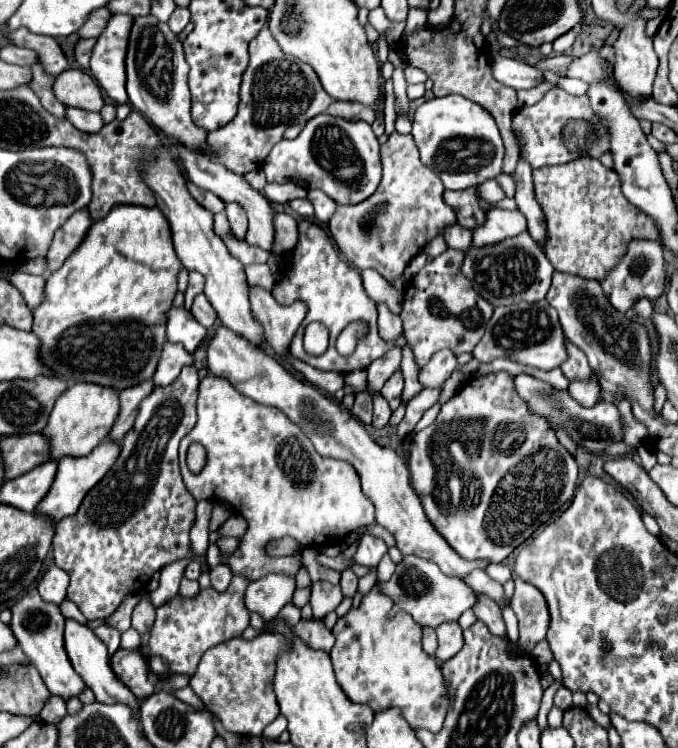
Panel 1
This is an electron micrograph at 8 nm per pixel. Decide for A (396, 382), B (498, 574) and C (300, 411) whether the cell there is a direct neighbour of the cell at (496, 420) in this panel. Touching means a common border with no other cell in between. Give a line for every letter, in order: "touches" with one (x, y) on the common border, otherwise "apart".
A: apart
B: touches (498, 562)
C: touches (434, 526)

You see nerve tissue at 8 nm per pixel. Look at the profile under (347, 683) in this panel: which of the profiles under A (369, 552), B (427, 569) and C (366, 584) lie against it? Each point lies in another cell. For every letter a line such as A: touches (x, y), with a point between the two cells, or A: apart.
A: apart
B: touches (399, 608)
C: touches (371, 588)

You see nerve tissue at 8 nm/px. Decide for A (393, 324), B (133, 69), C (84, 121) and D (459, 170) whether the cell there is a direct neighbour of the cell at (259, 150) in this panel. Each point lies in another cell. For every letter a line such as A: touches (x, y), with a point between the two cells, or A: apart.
A: apart
B: touches (210, 146)
C: apart
D: apart

